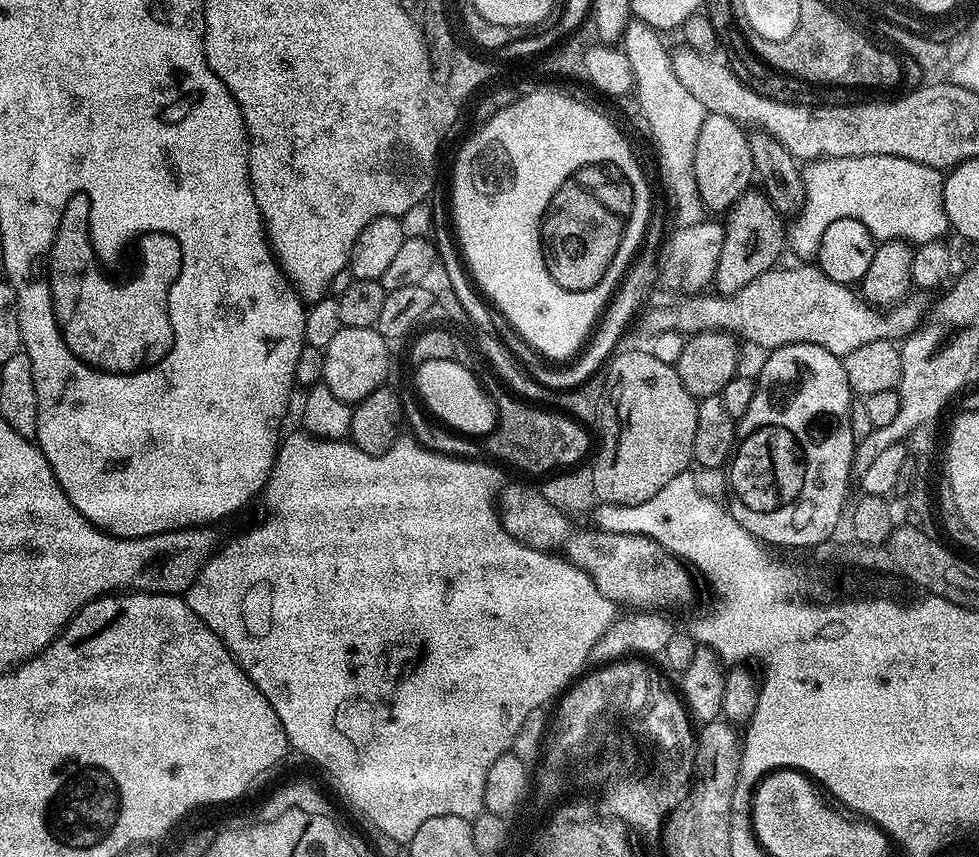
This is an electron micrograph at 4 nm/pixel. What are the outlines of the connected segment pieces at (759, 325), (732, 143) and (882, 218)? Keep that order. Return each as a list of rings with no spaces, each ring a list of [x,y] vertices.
[[[819,266],[812,268],[771,268],[766,274],[754,278],[750,286],[742,286],[732,296],[723,294],[692,294],[673,308],[652,308],[645,311],[644,324],[649,333],[726,332],[741,341],[757,344],[769,350],[787,344],[813,344],[830,350],[830,354],[843,358],[850,350],[866,346],[866,342],[903,341],[915,332],[922,320],[916,304],[900,302],[887,310],[877,310],[859,291],[849,285],[826,278]]]
[[[713,112],[705,115],[702,130],[698,130],[698,142],[694,146],[694,180],[698,182],[700,200],[709,213],[727,213],[736,199],[749,191],[753,183],[754,173],[748,132],[735,120]]]
[[[826,156],[818,160],[809,160],[803,165],[804,199],[795,213],[796,221],[791,221],[786,232],[786,240],[800,256],[815,257],[822,234],[830,222],[838,218],[854,218],[870,230],[872,239],[877,242],[905,239],[919,246],[931,240],[941,239],[949,231],[948,215],[944,209],[945,173],[938,168],[922,166],[906,158],[893,156],[859,156],[858,158],[834,158]]]

